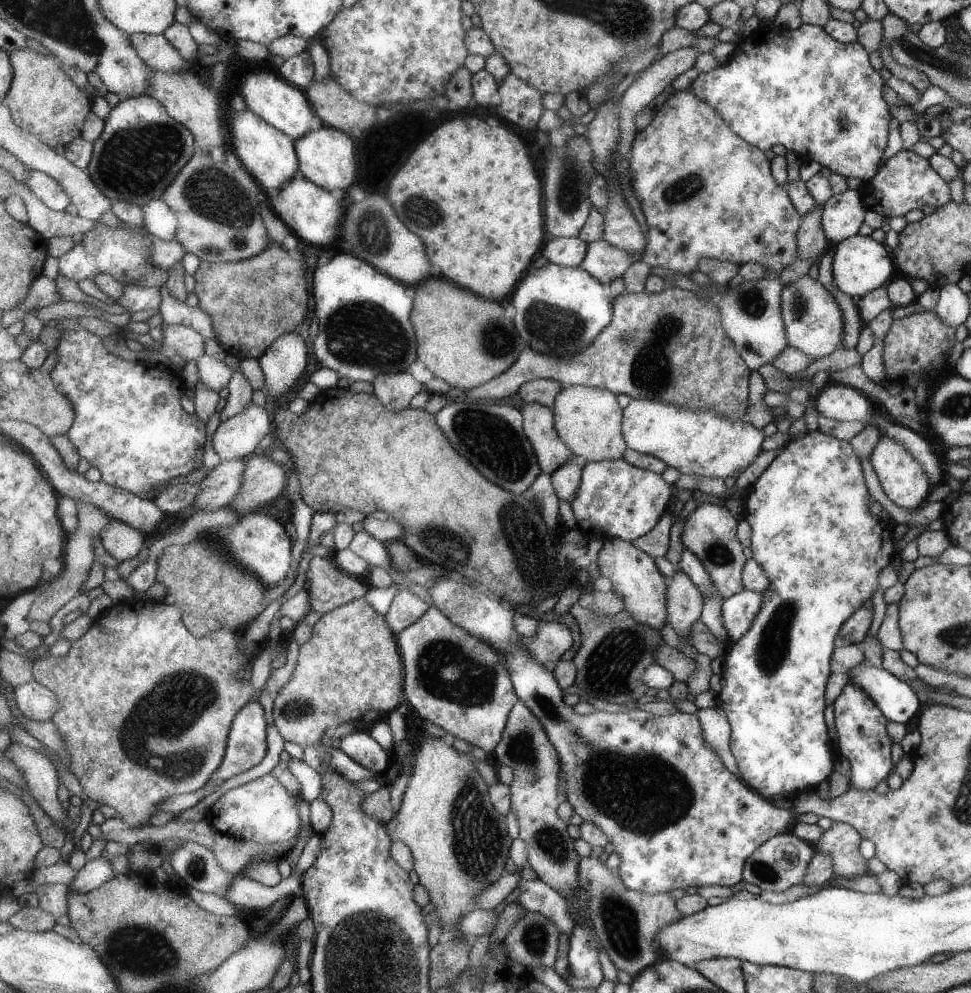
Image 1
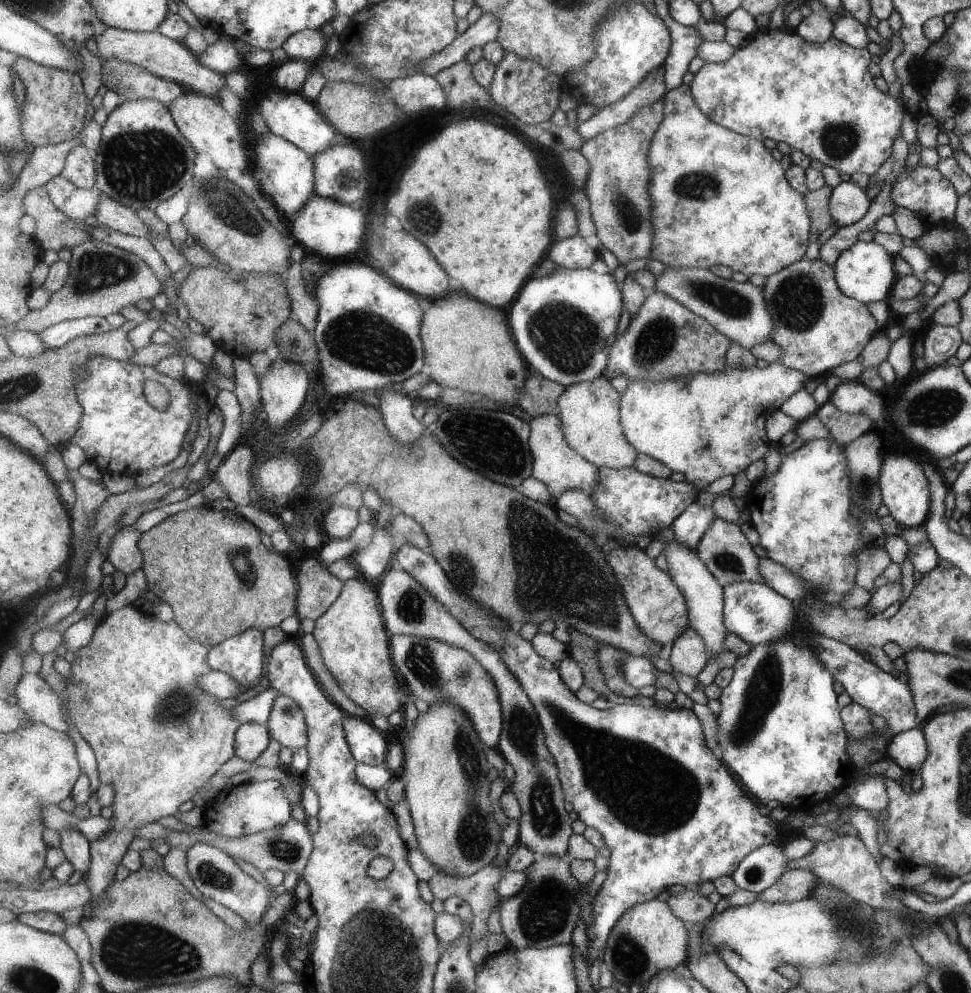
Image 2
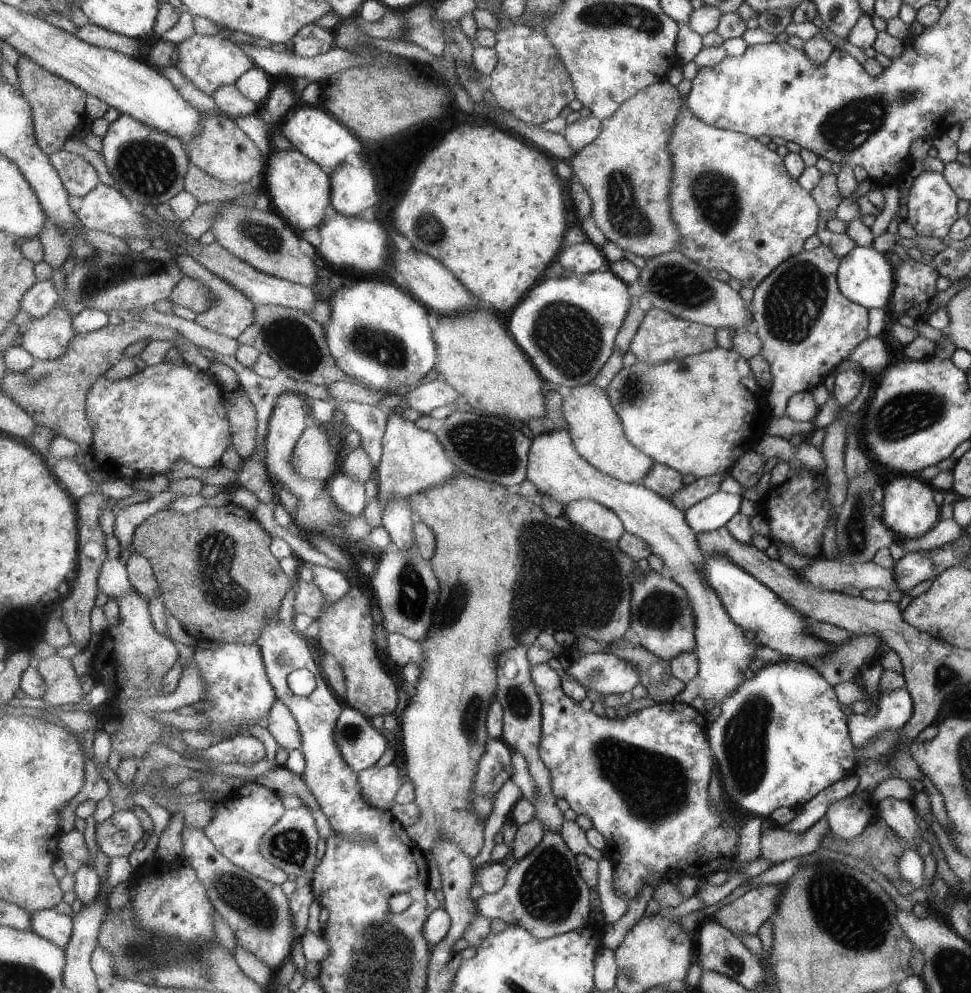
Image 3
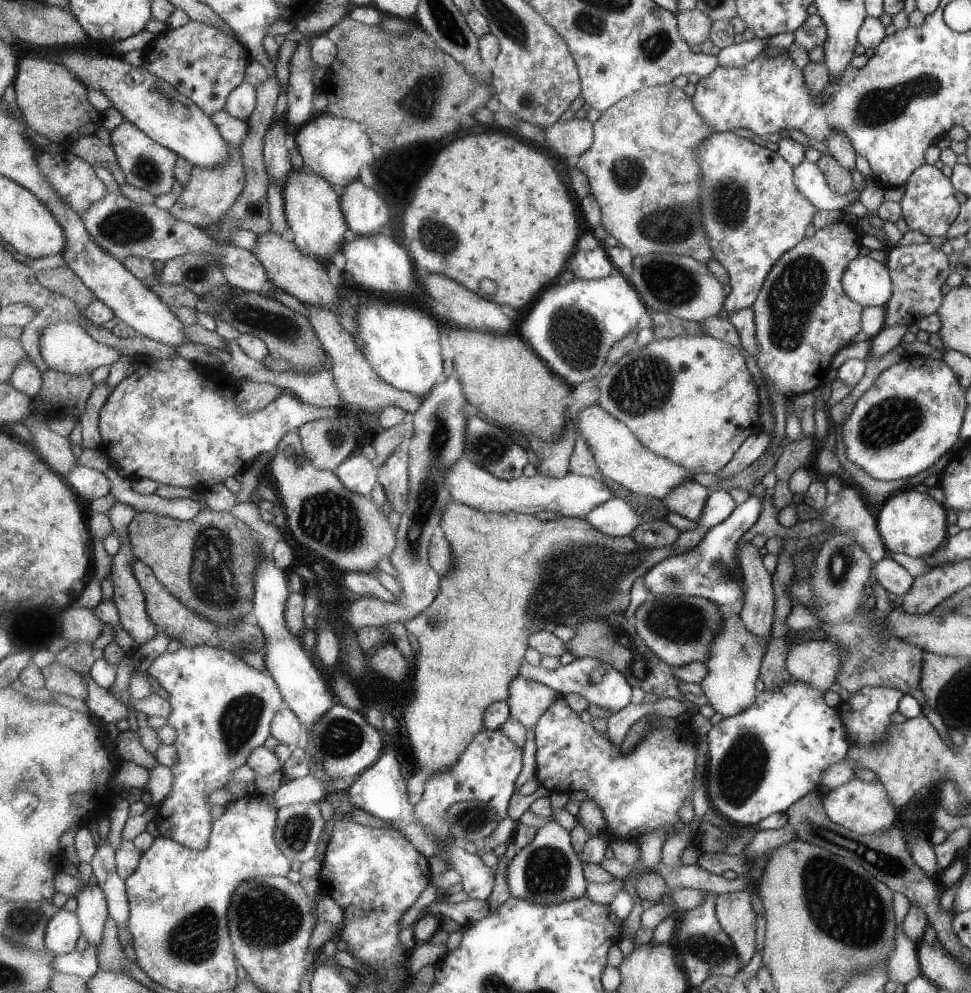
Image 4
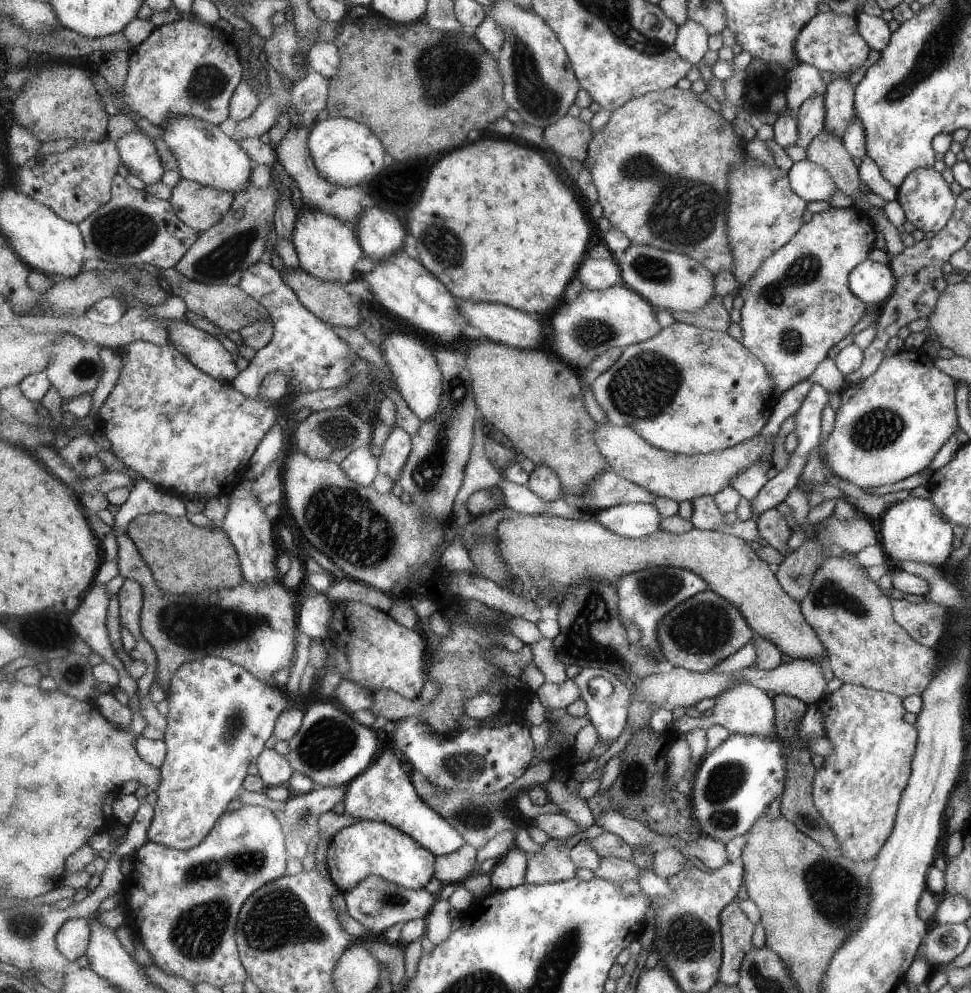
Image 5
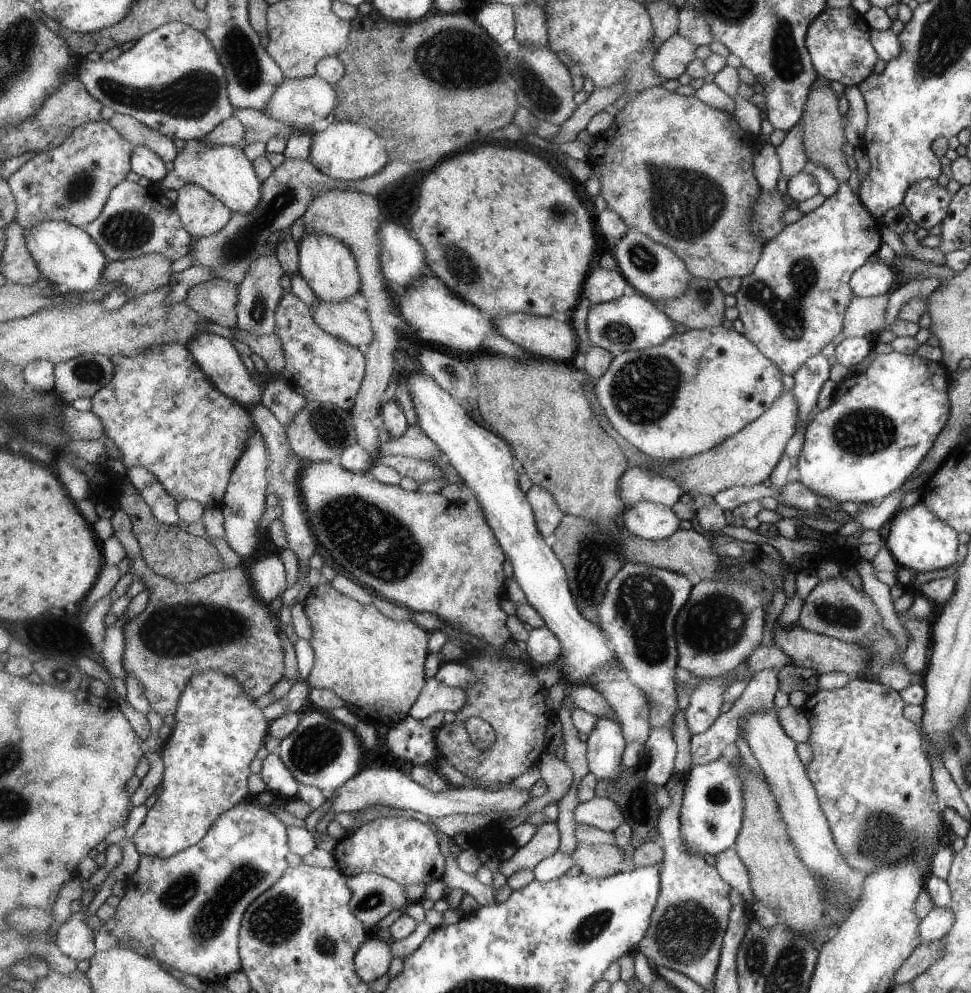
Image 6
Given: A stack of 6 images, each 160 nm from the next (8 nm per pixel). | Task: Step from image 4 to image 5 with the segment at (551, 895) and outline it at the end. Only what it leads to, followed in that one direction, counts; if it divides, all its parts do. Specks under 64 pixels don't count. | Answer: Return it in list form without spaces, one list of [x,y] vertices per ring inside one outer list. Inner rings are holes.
[[[595,824],[567,840],[551,837],[551,842],[547,842],[541,852],[530,854],[525,883],[546,884],[576,878],[579,867],[571,860],[571,850],[582,844],[584,840],[598,837],[603,832],[604,830]]]

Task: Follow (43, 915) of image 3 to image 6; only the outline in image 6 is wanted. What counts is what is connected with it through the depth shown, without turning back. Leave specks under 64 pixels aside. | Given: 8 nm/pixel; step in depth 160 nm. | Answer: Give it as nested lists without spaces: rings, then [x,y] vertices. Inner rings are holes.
[[[87,906],[78,913],[73,913],[60,926],[56,926],[57,944],[62,951],[71,958],[78,960],[90,960],[96,955],[95,933],[87,924]]]

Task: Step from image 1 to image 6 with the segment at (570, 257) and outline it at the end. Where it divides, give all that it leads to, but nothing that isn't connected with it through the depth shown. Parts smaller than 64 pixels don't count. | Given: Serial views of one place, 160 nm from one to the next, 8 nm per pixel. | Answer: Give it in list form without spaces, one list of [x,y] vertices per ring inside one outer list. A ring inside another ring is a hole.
[[[597,266],[588,274],[583,296],[591,303],[604,303],[615,300],[629,291],[629,282],[619,269]]]

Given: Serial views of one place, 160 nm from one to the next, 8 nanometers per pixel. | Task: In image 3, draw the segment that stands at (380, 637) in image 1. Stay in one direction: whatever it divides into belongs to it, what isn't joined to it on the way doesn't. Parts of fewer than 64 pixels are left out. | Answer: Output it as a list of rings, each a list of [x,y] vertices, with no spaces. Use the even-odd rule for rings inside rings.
[[[352,586],[339,602],[323,614],[319,622],[318,642],[325,653],[332,654],[343,665],[347,681],[347,703],[372,720],[395,712],[399,692],[393,678],[387,674],[375,644],[375,622],[371,614],[369,596]],[[277,699],[272,710],[268,712],[267,720],[269,724],[266,727],[281,747],[289,752],[302,748],[300,724],[286,704]]]

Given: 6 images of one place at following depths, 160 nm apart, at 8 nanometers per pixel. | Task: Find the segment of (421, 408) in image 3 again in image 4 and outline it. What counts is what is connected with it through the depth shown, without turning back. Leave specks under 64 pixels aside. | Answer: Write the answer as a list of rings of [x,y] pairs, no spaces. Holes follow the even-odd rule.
[[[305,303],[306,311],[310,323],[318,333],[323,348],[333,357],[336,383],[341,391],[344,402],[349,402],[353,406],[357,406],[363,410],[382,410],[387,407],[404,408],[410,416],[414,416],[416,412],[423,406],[427,395],[416,395],[409,391],[391,386],[385,382],[372,368],[367,357],[358,348],[354,336],[349,334],[337,320],[336,313],[330,308],[323,308],[319,305]]]

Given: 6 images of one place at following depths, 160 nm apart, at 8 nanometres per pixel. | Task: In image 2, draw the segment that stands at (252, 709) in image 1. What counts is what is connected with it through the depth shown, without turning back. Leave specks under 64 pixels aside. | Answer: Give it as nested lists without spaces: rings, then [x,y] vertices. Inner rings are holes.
[[[246,722],[236,732],[236,756],[243,760],[257,760],[267,750],[271,739],[268,723]]]

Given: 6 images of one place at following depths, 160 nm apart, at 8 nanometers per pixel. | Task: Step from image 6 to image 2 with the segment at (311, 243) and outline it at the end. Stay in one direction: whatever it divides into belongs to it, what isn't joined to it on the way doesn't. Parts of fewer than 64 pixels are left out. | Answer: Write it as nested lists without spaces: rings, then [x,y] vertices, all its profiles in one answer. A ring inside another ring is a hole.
[[[273,134],[258,137],[251,148],[252,159],[256,161],[254,176],[263,193],[268,194],[275,206],[291,221],[296,212],[308,205],[308,200],[316,194],[316,164],[310,154],[289,142],[285,137]]]

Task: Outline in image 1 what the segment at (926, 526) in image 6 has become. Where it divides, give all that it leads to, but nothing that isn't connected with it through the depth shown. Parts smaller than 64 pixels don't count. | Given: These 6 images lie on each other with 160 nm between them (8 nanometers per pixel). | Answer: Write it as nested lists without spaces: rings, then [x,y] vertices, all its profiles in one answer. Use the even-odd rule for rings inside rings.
[[[880,435],[868,459],[878,476],[881,490],[891,502],[894,502],[899,508],[913,510],[917,510],[917,508],[925,504],[924,500],[931,490],[931,482],[928,480],[928,475],[924,471],[923,465],[904,445],[900,445],[888,436]]]

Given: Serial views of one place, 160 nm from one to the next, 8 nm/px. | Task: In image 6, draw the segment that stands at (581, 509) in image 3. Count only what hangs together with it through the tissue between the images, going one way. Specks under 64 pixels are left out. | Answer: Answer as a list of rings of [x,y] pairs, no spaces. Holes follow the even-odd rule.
[[[641,501],[628,508],[620,523],[633,535],[659,540],[674,535],[681,519],[673,507]]]

